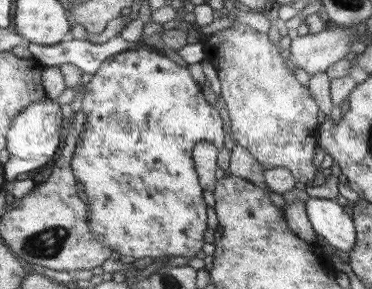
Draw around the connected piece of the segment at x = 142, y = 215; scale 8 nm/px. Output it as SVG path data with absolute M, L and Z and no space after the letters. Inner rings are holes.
M137 47L124 51L123 53L111 56L99 69L91 81L85 86L82 110L88 115L87 129L82 133L82 141L79 142L78 150L72 161L74 174L87 191L87 203L90 209L90 226L96 235L96 238L107 247L113 248L119 252L122 257L132 257L133 259L141 259L149 257L155 259L157 257L193 257L197 255L203 245L206 244L206 231L208 227L208 206L203 199L203 186L200 183L200 175L194 160L194 149L198 143L209 142L215 143L217 147L223 147L223 139L227 139L227 135L223 134L223 115L219 115L219 107L208 103L203 95L199 83L193 79L191 71L179 63L175 63L173 59L169 59L165 54L159 55L151 49L145 47Z

